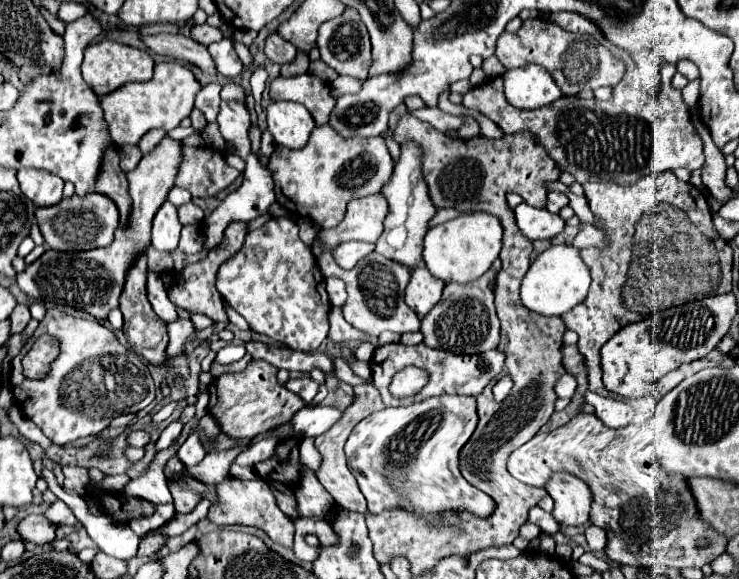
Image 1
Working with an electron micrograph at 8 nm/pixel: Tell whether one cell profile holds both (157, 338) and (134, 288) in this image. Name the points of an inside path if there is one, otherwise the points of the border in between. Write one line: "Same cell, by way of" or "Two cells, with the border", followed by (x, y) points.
Same cell, by way of (146, 307)

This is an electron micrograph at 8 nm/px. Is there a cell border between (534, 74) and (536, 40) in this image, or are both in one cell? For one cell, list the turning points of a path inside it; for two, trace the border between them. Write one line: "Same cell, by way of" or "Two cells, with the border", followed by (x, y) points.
Two cells, with the border (507, 70), (523, 67), (527, 64), (541, 65), (552, 75), (563, 96)

